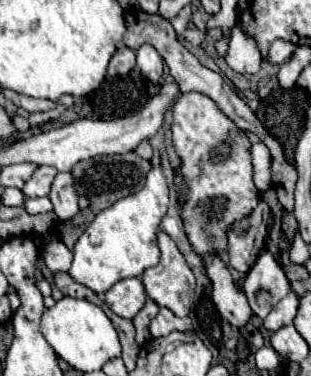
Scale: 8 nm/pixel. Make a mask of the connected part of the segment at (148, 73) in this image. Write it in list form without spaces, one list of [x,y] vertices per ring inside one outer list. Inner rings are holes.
[[[142,45],[136,51],[136,65],[142,71],[142,75],[146,79],[150,79],[152,83],[158,83],[162,77],[162,69],[164,69],[164,61],[158,55],[158,51],[152,45]]]

